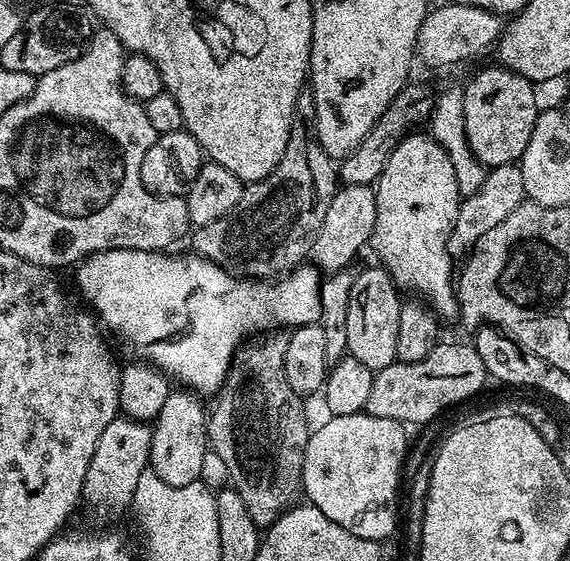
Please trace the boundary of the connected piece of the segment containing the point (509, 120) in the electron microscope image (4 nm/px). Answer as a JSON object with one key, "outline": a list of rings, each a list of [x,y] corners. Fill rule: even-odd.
{"outline":[[[498,64],[477,71],[471,83],[463,86],[465,136],[484,167],[518,163],[522,158],[541,109],[535,90],[536,83]]]}

